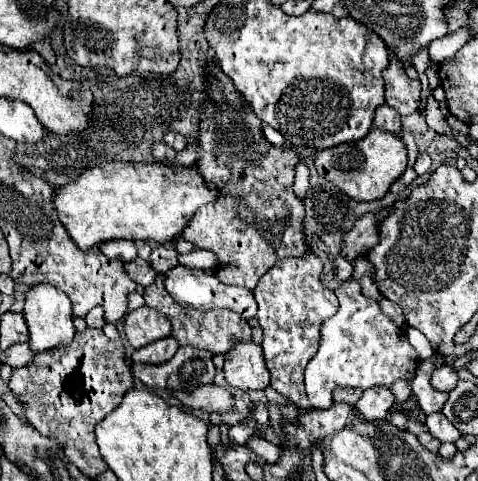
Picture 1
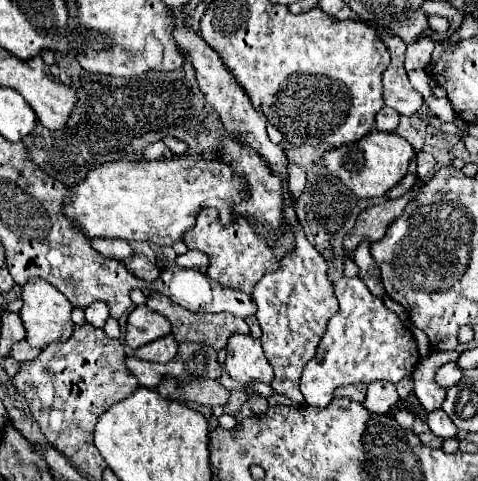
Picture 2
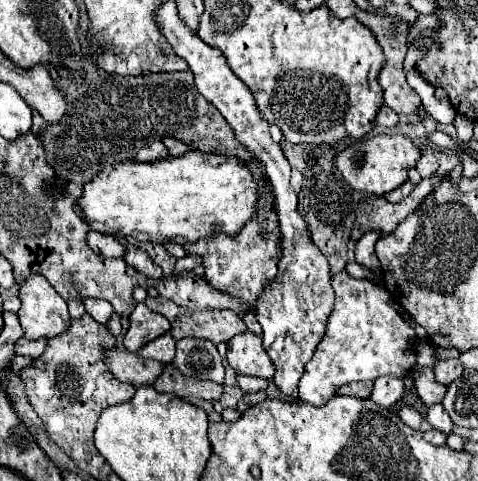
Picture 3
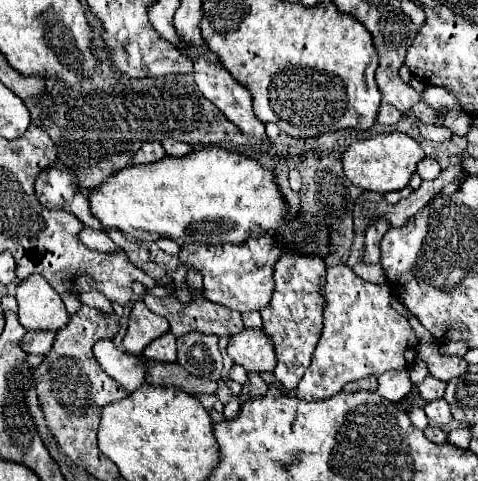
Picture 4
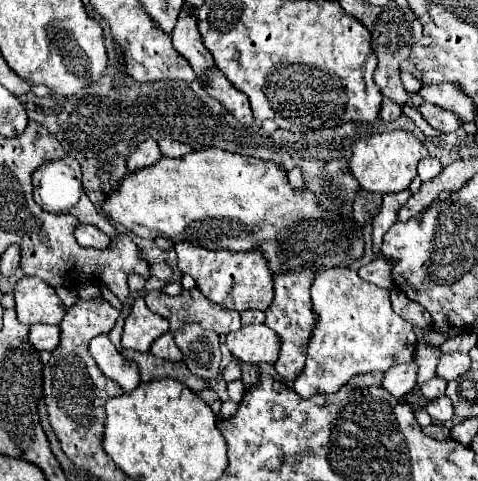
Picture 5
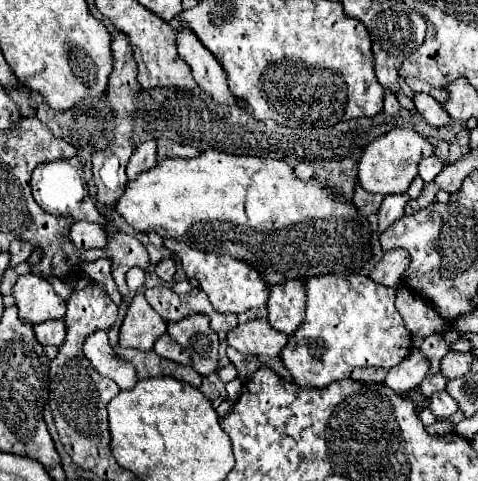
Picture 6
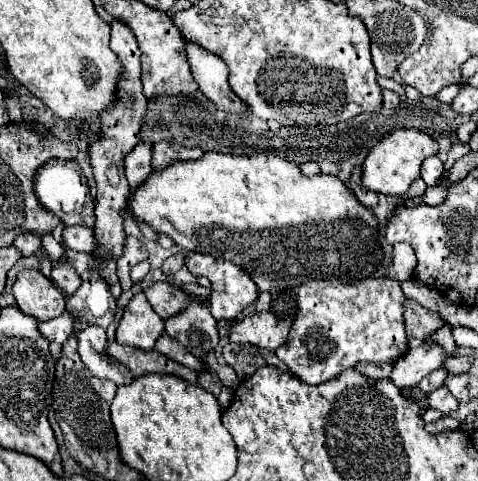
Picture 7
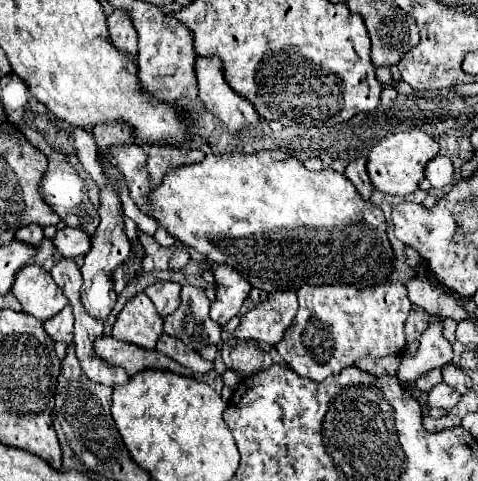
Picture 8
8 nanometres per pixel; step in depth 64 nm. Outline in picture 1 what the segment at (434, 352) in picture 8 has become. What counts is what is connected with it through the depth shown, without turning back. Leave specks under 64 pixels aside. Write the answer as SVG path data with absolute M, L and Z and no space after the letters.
M376 386L364 390L362 398L356 402L356 410L366 416L366 420L378 420L388 416L388 410L394 402L396 398L388 386Z

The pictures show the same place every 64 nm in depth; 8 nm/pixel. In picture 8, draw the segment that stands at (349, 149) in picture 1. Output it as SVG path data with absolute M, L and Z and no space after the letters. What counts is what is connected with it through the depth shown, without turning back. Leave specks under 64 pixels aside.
M412 130L412 132L402 132L388 136L380 140L368 154L368 174L376 190L384 194L396 194L396 196L408 196L418 190L420 180L424 180L424 168L426 164L438 156L438 142L428 136L422 130Z

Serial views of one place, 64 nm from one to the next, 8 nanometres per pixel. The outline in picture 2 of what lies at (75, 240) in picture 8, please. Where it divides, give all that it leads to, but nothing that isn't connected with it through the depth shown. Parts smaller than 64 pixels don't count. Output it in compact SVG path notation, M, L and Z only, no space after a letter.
M112 238L112 240L90 240L90 244L92 244L92 248L96 252L100 252L106 258L124 260L126 256L132 254L130 244L126 240L120 240L120 238Z

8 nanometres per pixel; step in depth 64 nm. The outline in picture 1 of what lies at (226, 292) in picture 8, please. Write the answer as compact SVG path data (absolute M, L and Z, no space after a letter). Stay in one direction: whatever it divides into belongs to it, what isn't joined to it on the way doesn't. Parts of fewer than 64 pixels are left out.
M212 50L204 54L204 60L208 64L204 82L214 102L210 102L200 122L200 158L196 164L204 180L220 188L224 196L216 204L202 206L192 216L184 228L184 240L216 254L218 266L214 276L220 282L252 290L260 276L276 266L280 258L302 256L306 252L302 232L304 204L292 192L298 158L292 150L266 142L260 134L260 118L234 90L232 80L218 68Z

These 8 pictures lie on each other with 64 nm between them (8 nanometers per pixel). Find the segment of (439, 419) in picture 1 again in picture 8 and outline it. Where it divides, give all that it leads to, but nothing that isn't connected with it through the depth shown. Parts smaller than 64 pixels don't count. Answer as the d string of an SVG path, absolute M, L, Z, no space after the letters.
M444 382L436 384L428 392L428 404L432 408L446 408L446 410L450 410L450 408L454 408L458 404L460 398L462 398L460 392L456 392L456 388L452 388L452 386L444 384Z

